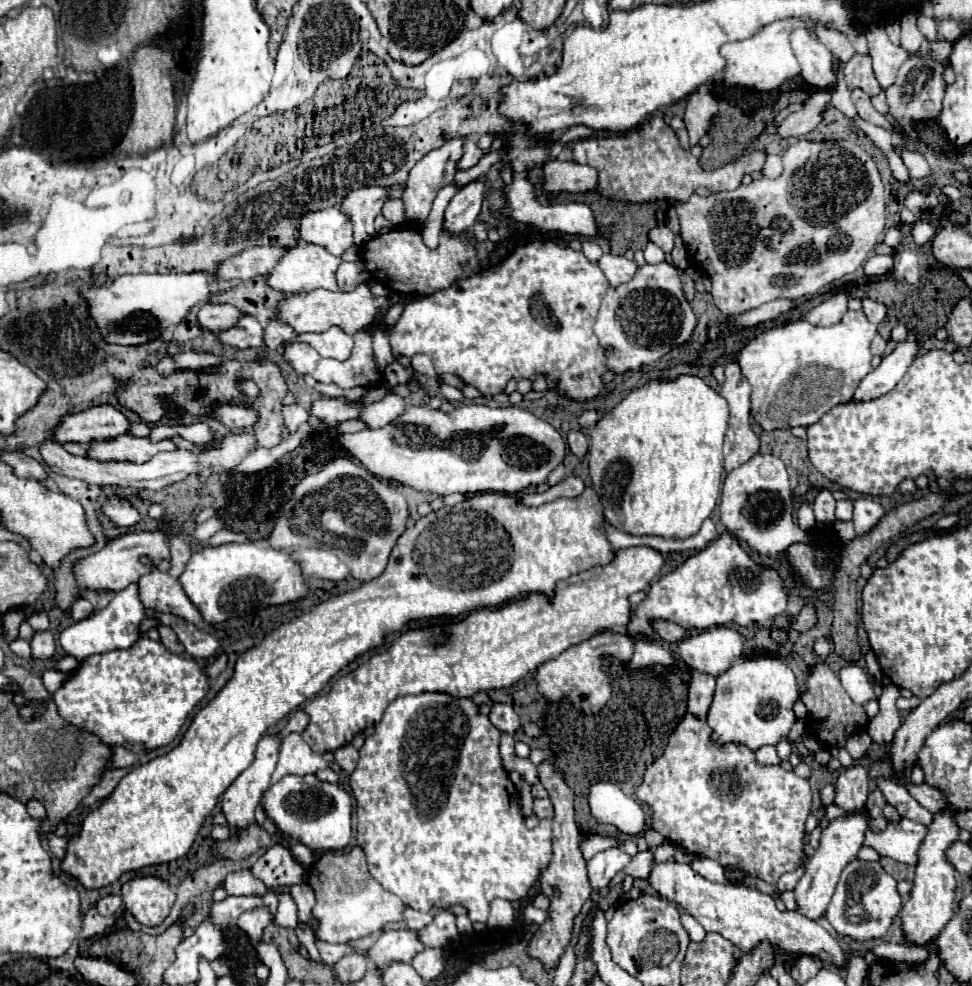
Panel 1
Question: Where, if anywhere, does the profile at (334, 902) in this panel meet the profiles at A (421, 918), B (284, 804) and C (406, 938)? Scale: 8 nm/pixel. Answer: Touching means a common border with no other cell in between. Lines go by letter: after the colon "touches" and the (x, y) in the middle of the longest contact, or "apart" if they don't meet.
A: touches (403, 915)
B: touches (336, 850)
C: touches (386, 927)

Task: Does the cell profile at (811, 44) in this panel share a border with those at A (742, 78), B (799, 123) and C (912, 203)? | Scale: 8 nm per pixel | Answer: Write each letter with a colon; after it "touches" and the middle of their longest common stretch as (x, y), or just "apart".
A: touches (791, 45)
B: touches (821, 89)
C: apart

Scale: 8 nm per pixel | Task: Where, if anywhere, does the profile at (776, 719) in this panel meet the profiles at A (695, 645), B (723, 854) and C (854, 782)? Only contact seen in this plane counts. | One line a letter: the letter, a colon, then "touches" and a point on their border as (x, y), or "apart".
A: touches (725, 671)
B: touches (729, 741)
C: apart

